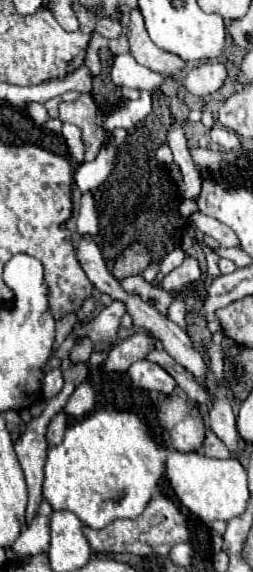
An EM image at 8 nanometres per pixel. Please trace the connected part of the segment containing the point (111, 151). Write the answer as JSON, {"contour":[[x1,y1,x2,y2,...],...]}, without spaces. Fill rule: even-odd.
{"contour":[[105,143,99,149,95,161,83,163,75,171,75,183,81,189,81,193,97,189,109,177,111,169,113,169,113,161,115,161,115,147,111,143]]}

